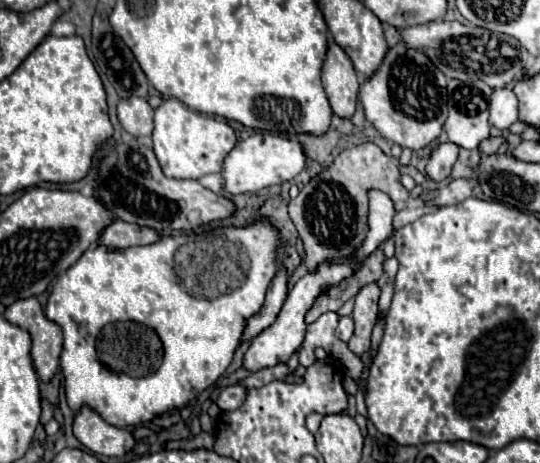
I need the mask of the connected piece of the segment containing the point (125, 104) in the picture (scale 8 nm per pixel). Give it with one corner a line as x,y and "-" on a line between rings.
129,96
127,100
121,100
117,104
117,114
121,126
135,138
149,136
153,132
153,108
145,98

